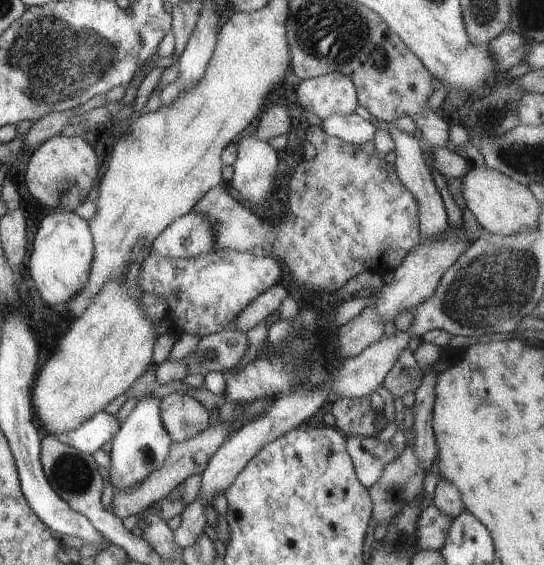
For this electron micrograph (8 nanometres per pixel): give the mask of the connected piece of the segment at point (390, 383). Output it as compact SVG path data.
M404 348L396 358L396 364L384 378L383 385L392 397L404 397L408 392L415 393L420 386L424 369L413 356L412 350Z

